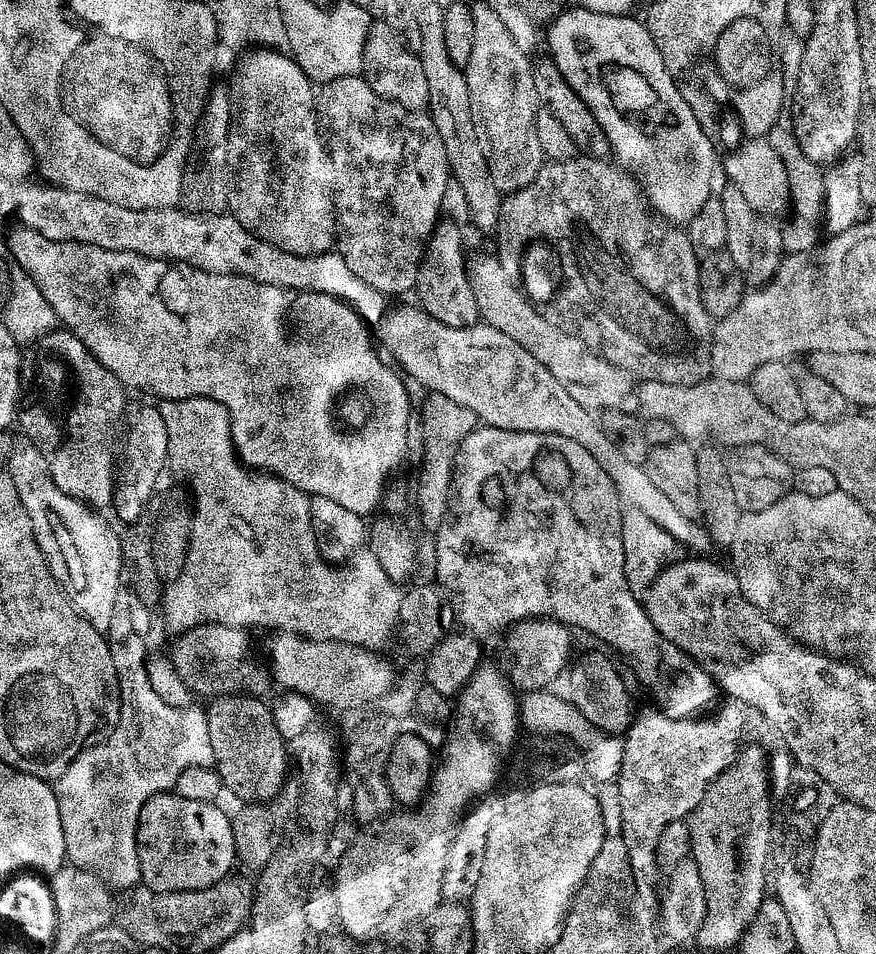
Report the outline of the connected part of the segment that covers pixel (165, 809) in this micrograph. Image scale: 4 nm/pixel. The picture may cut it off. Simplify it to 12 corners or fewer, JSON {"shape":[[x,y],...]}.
{"shape":[[149,798],[136,831],[143,887],[197,892],[237,867],[216,804]]}

